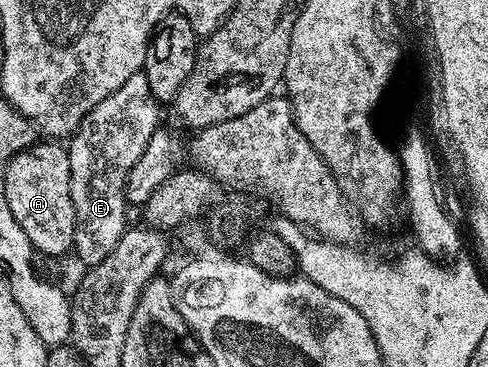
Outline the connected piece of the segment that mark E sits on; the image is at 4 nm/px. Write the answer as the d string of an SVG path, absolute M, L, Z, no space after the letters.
M139 71L90 112L70 139L71 196L76 214L73 252L84 267L93 267L105 260L125 232L129 222L126 180L131 167L139 162L151 138L160 129L159 110L160 103L151 94L144 71Z

